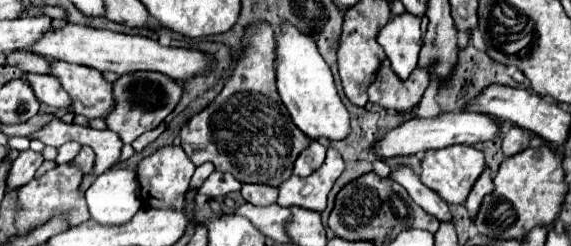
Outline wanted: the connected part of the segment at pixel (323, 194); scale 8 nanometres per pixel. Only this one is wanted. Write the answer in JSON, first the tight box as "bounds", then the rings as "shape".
{"bounds":[277,147,343,213],"shape":[[[329,147],[325,163],[315,173],[311,173],[309,177],[293,175],[283,181],[283,185],[279,187],[277,203],[283,207],[297,205],[321,213],[327,205],[327,193],[331,191],[337,177],[343,173],[343,167],[343,157]]]}

